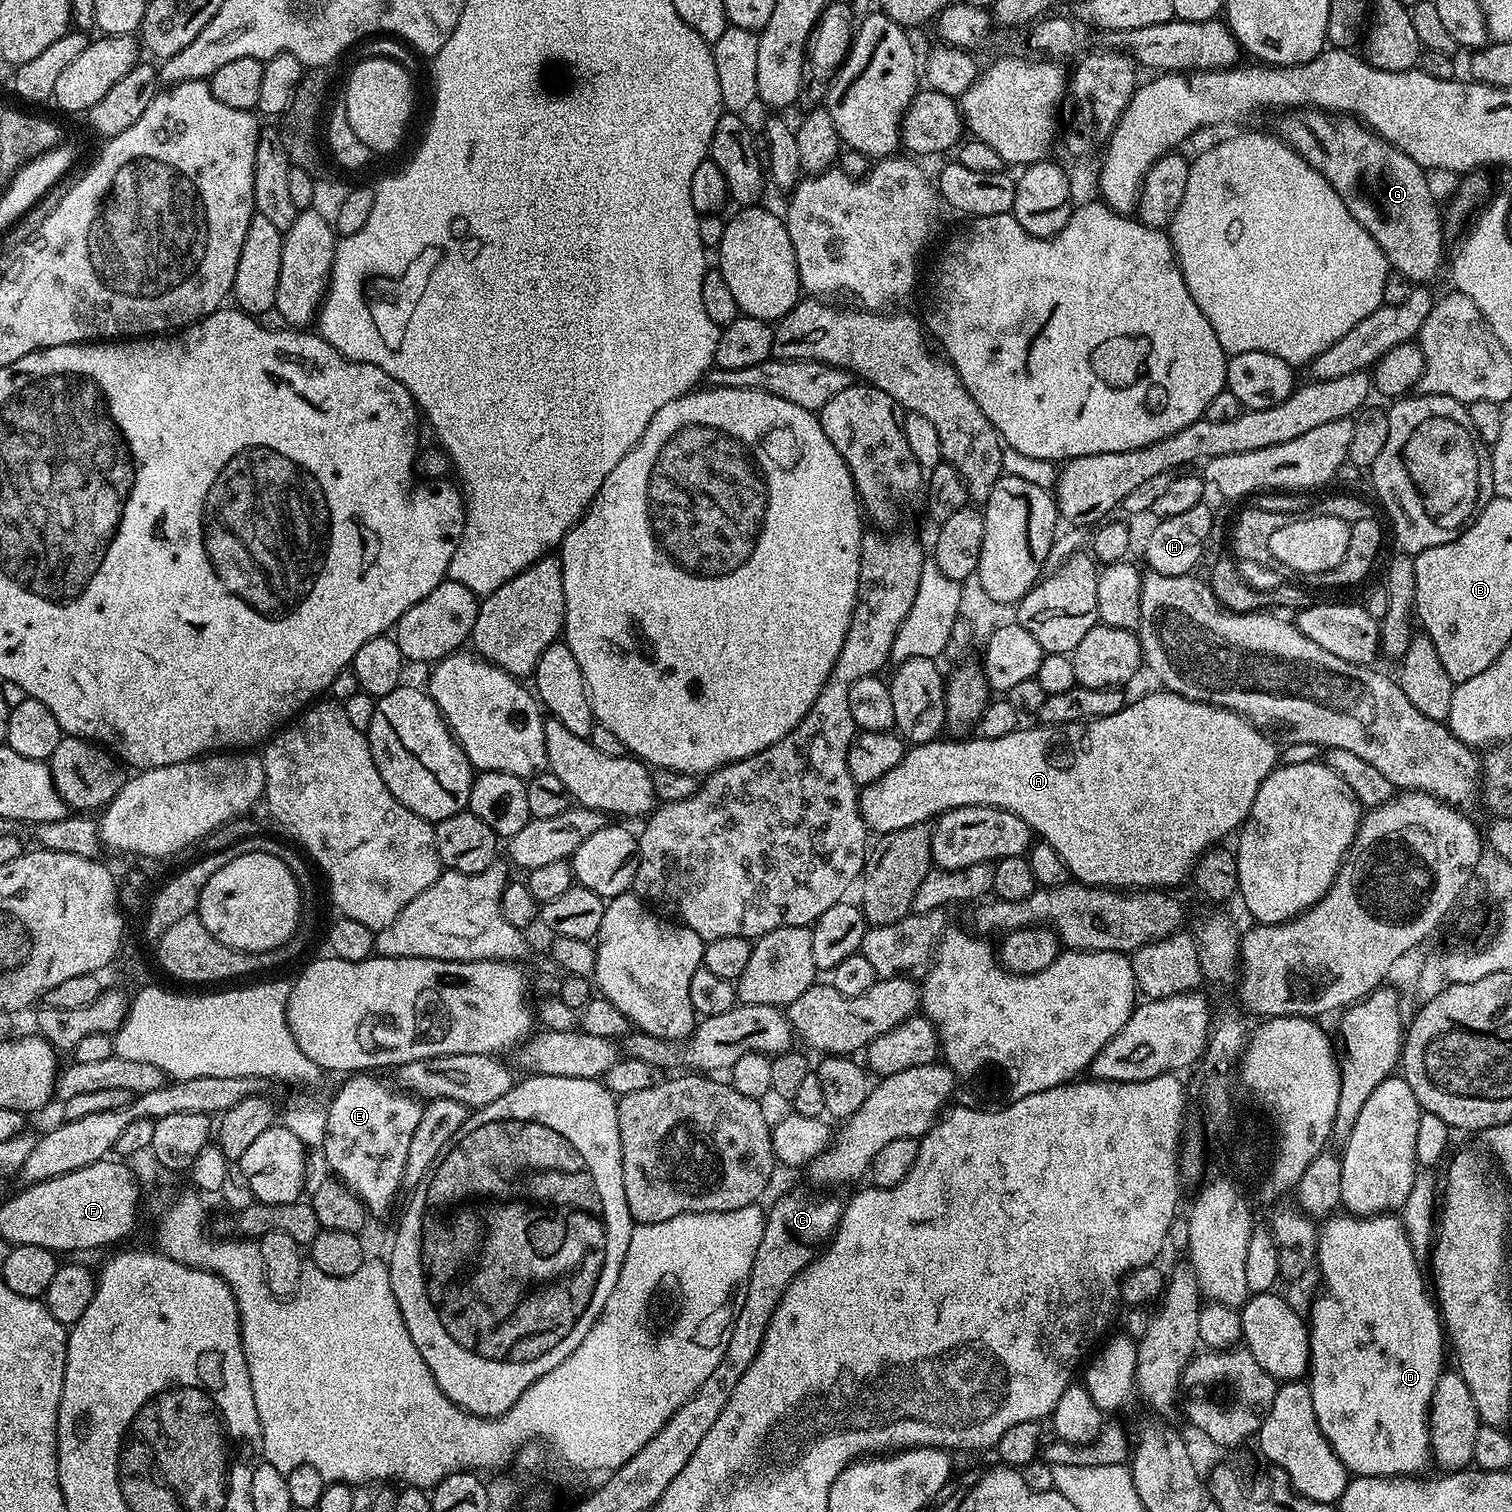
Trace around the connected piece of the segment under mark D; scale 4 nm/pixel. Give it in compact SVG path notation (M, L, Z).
M1333 1214L1323 1224L1318 1232L1314 1264L1317 1269L1320 1267L1324 1293L1312 1304L1306 1373L1316 1421L1349 1473L1415 1477L1420 1474L1416 1472L1427 1466L1428 1460L1430 1464L1428 1407L1442 1371L1442 1356L1446 1354L1437 1307L1429 1289L1428 1292L1424 1289L1408 1233L1395 1215Z

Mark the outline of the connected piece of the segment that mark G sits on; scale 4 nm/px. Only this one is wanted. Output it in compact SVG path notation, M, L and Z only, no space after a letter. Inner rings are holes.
M1310 107L1284 110L1277 116L1280 117L1276 120L1275 135L1279 136L1285 144L1291 146L1310 166L1314 166L1314 170L1318 170L1318 174L1322 174L1322 178L1326 178L1326 182L1330 182L1330 186L1334 186L1334 190L1338 190L1338 198L1342 198L1342 202L1346 202L1346 210L1350 210L1350 214L1354 214L1354 218L1366 229L1370 238L1374 238L1374 242L1378 242L1378 246L1384 251L1384 257L1388 259L1391 271L1401 272L1406 279L1411 280L1416 286L1424 286L1432 282L1428 280L1434 279L1439 274L1440 267L1446 264L1446 252L1444 256L1444 224L1440 221L1440 208L1436 205L1436 196L1432 193L1431 186L1428 185L1429 173L1421 168L1418 162L1414 162L1414 158L1402 154L1402 150L1398 150L1393 144L1386 142L1367 124L1354 119L1352 116L1345 116L1339 112L1324 112L1321 108Z

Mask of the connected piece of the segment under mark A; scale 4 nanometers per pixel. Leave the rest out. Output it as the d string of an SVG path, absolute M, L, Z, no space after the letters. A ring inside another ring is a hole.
M1159 690L1160 692L1152 692L1149 696L1144 696L1141 700L1125 703L1122 710L1118 710L1118 714L1110 714L1106 718L1098 718L1097 720L1080 720L1076 724L1053 724L1051 726L1035 726L1036 728L1027 728L1021 726L1016 731L1006 734L1006 738L973 738L973 740L960 740L964 738L952 738L956 740L944 740L945 738L937 738L926 742L925 744L911 745L905 751L902 762L898 762L898 766L894 766L894 770L889 770L888 773L882 774L882 778L878 778L878 782L873 784L865 784L859 789L860 794L860 813L864 819L864 824L868 828L869 833L883 834L885 832L893 832L894 830L902 830L906 826L914 826L931 821L933 818L939 818L945 812L949 812L951 808L961 808L962 806L990 806L991 808L1001 808L1010 814L1018 814L1018 818L1022 818L1022 822L1026 822L1026 826L1032 828L1033 833L1043 843L1054 846L1054 850L1058 850L1058 858L1062 858L1062 862L1066 862L1068 867L1068 875L1073 881L1081 884L1091 884L1093 888L1115 888L1117 890L1172 890L1175 884L1180 884L1183 880L1187 881L1191 877L1192 869L1196 866L1196 861L1208 851L1209 848L1219 845L1224 842L1228 835L1235 833L1237 829L1243 825L1248 819L1254 798L1258 794L1258 786L1262 786L1264 779L1272 772L1273 768L1277 767L1278 759L1276 760L1277 741L1273 737L1263 733L1260 729L1255 728L1249 720L1244 716L1239 716L1238 713L1232 712L1229 708L1219 708L1213 704L1203 704L1197 700L1191 700L1185 696L1178 695L1177 692L1167 690Z

